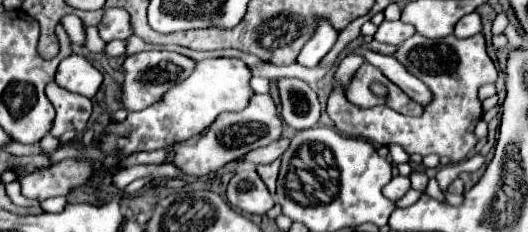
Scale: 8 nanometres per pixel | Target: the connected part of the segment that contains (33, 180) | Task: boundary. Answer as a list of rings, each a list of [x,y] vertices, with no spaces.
[[[63,159],[57,165],[33,173],[19,175],[21,191],[29,199],[45,201],[49,197],[67,195],[73,187],[85,183],[92,177],[93,166],[90,162],[76,159]]]

